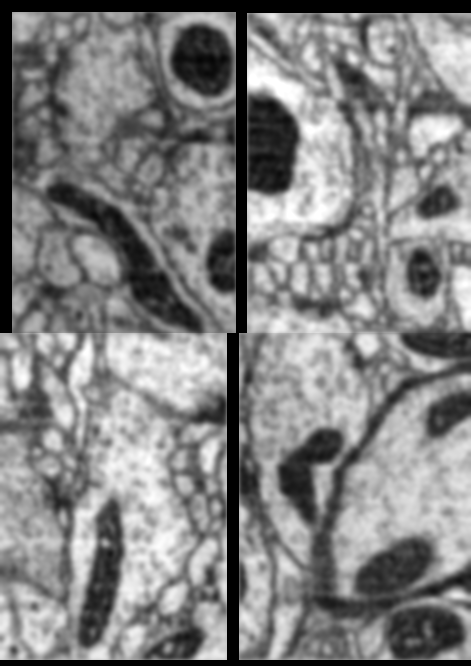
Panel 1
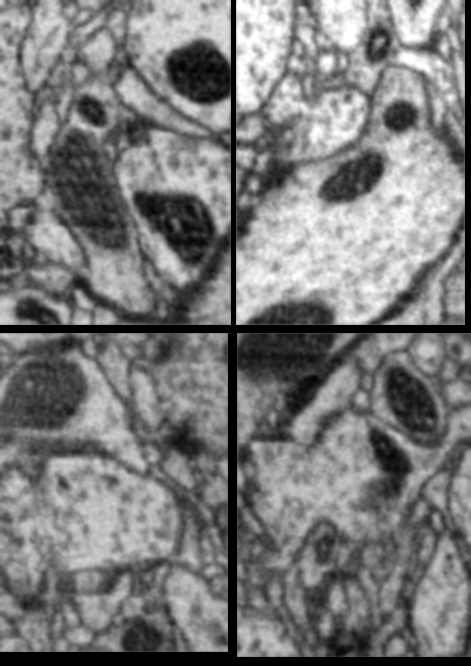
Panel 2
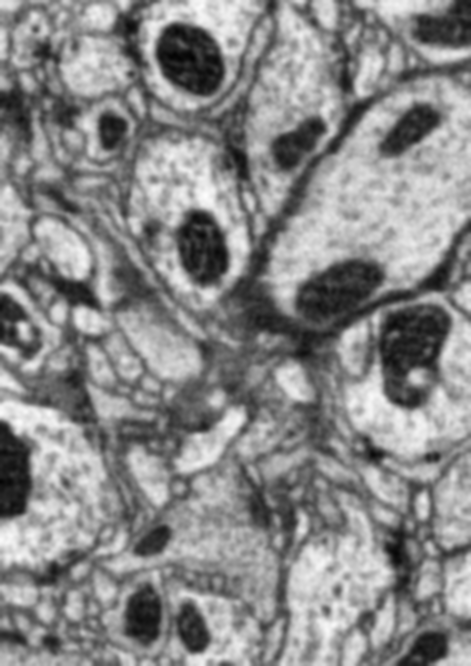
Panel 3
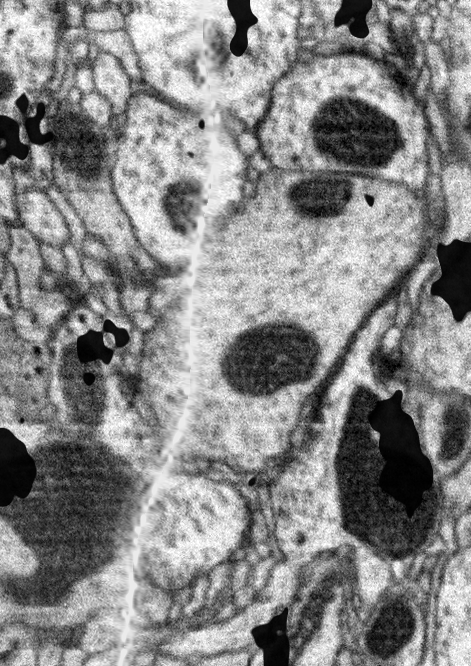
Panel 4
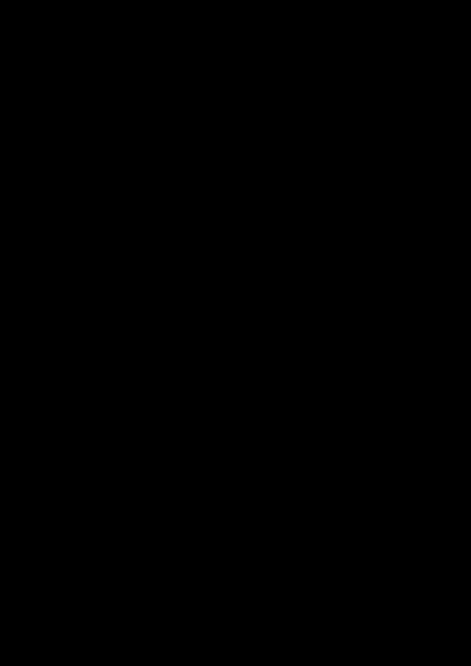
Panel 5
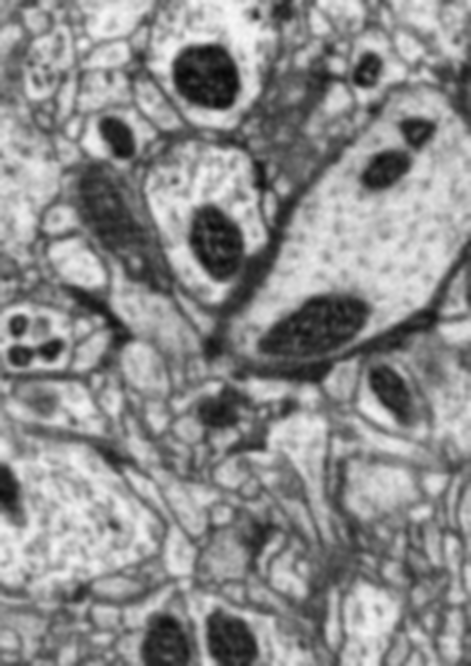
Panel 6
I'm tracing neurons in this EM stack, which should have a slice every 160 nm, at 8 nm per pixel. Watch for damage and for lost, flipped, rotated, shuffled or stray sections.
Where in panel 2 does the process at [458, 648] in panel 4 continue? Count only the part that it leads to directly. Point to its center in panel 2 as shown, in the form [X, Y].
[441, 617]

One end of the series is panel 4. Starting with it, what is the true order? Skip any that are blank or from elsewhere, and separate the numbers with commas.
4, 2, 6, 3, 1

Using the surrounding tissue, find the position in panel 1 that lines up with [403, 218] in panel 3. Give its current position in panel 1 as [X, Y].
[419, 525]

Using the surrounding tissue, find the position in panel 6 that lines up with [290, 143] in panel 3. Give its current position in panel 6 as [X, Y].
[300, 153]

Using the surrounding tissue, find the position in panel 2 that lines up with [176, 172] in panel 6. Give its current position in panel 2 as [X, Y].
[159, 171]

